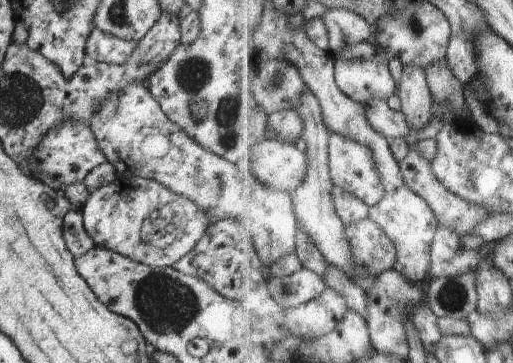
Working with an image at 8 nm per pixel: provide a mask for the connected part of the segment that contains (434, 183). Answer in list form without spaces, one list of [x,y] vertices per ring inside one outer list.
[[[416,143],[412,145],[411,155],[407,157],[405,161],[402,161],[401,171],[403,171],[405,183],[407,183],[413,191],[417,191],[421,197],[430,201],[431,207],[438,213],[440,222],[443,225],[453,227],[462,237],[473,234],[477,225],[481,225],[483,221],[487,221],[487,219],[491,217],[491,213],[489,213],[487,207],[483,207],[483,205],[479,205],[479,203],[473,203],[473,201],[467,201],[464,197],[451,191],[451,189],[437,177],[435,169],[433,169],[433,163],[431,163],[430,159],[423,157],[423,153],[417,149]]]

